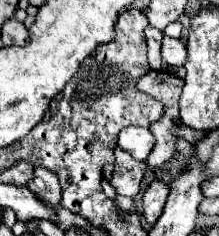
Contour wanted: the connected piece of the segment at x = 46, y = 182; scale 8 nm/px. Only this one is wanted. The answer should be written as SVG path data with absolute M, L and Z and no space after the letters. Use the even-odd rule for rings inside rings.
M34 167L34 177L28 181L28 189L46 205L60 205L60 183L52 171L44 167Z

